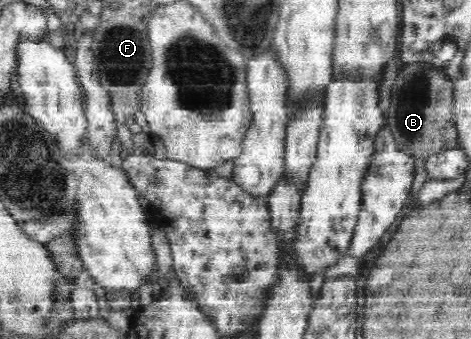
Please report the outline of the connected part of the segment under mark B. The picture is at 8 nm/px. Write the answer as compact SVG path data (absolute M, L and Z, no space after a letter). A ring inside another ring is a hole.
M423 61L407 63L399 71L399 77L397 77L395 85L391 87L390 103L391 107L387 109L387 127L391 130L397 147L413 159L425 159L427 161L428 157L439 152L439 149L444 150L455 145L455 137L451 137L451 133L453 133L451 125L453 123L447 117L449 113L451 115L454 113L454 82L448 78L441 67L431 65L431 63L423 63Z

